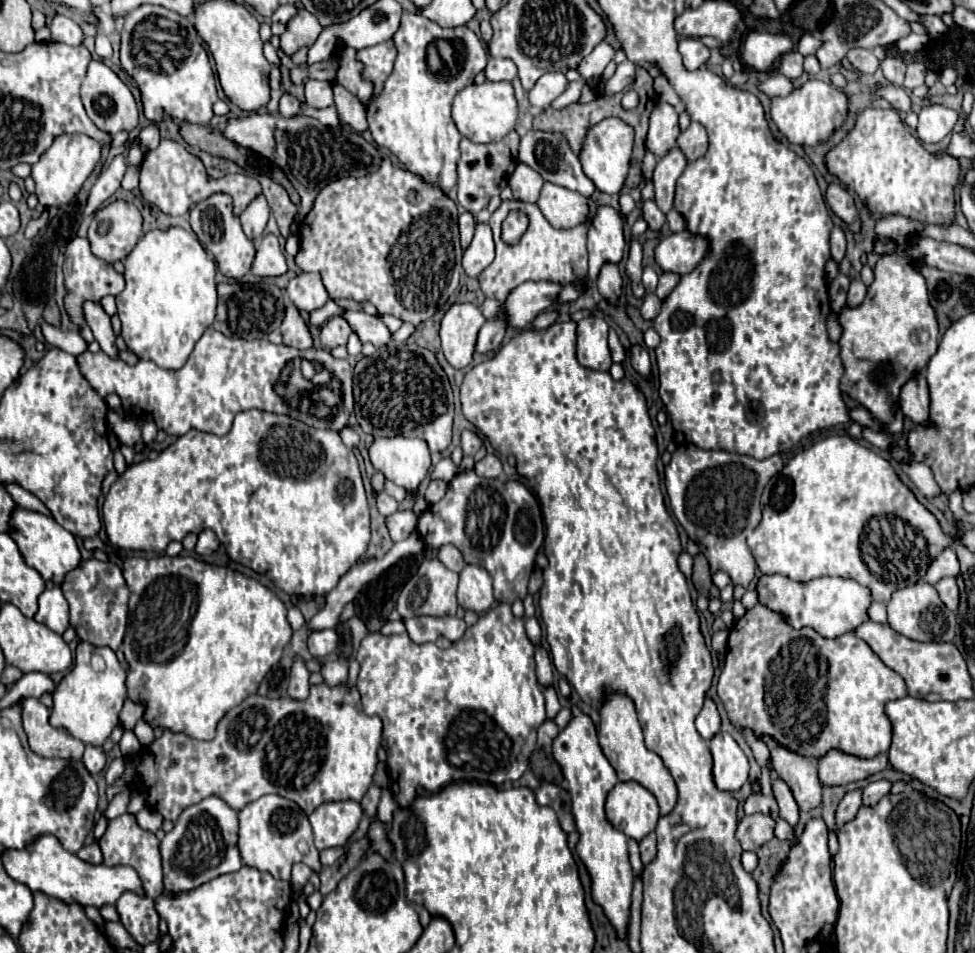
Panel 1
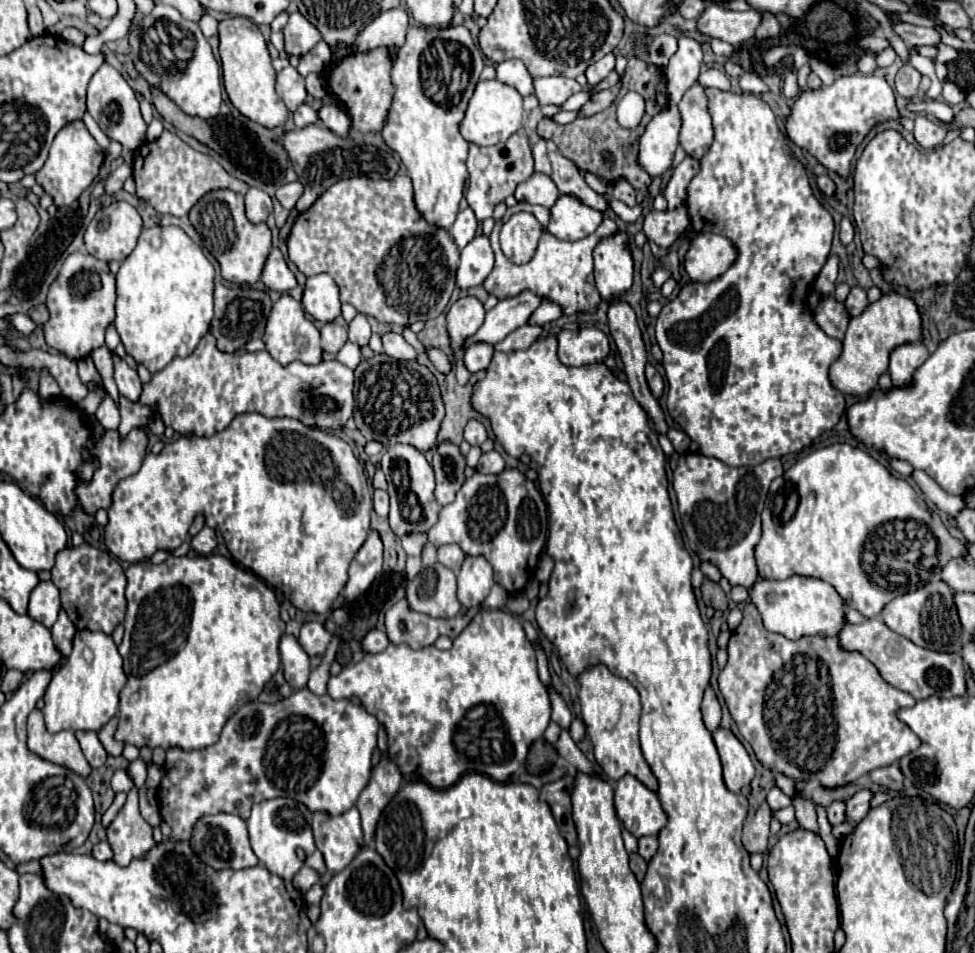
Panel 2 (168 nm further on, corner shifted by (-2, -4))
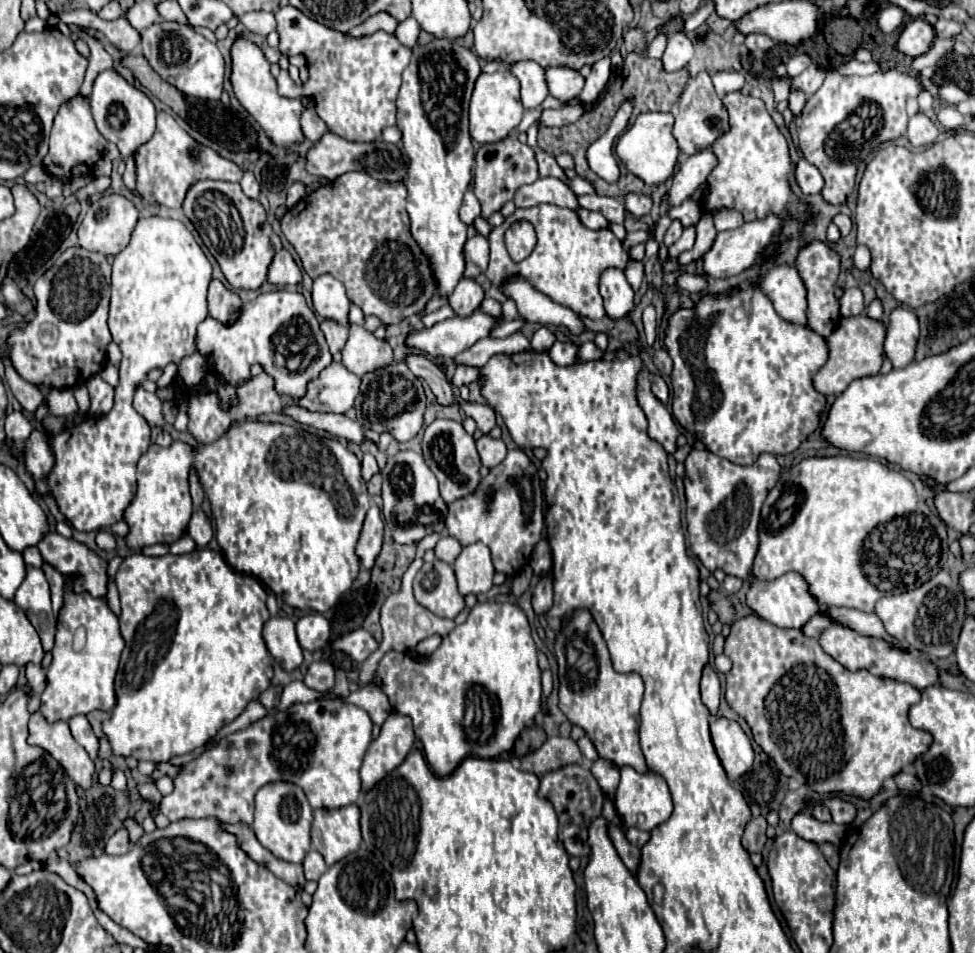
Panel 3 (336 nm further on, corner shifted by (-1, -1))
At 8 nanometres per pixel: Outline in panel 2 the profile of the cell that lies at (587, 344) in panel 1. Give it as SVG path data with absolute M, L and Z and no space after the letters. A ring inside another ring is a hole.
M598 327L562 331L558 335L558 357L564 365L582 367L604 363L610 353L610 341Z

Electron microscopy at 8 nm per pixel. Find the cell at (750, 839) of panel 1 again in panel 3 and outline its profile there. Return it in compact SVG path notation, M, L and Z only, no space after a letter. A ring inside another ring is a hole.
M753 818L753 820L745 826L741 844L743 844L743 848L745 848L749 854L751 854L751 852L761 852L761 850L763 850L765 842L767 842L765 830L767 830L765 818Z

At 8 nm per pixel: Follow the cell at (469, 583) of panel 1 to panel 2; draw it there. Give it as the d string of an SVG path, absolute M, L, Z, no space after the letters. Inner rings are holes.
M466 557L458 573L458 601L470 609L478 607L494 585L492 567L484 557Z

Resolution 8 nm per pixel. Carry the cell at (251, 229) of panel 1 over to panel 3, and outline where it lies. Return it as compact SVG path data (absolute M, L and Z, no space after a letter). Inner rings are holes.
M245 172L239 184L241 184L243 192L245 192L249 198L259 198L259 182L255 180L253 172Z

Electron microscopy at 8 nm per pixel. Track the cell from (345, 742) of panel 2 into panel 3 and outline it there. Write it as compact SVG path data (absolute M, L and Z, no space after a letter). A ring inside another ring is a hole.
M315 700L307 704L295 704L285 712L271 712L263 720L251 724L247 730L229 734L217 748L203 752L199 758L185 764L183 772L173 780L175 790L163 796L159 810L171 820L181 818L209 818L215 816L225 824L251 824L253 822L253 798L267 782L293 782L303 788L313 808L343 808L355 804L361 792L359 768L367 746L371 744L373 722L365 710L345 700Z

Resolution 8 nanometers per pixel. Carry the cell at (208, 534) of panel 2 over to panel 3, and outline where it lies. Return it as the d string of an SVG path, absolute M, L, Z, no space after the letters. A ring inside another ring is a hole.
M195 510L191 516L191 522L187 526L187 534L197 542L197 546L207 546L213 538L213 526L203 510Z

